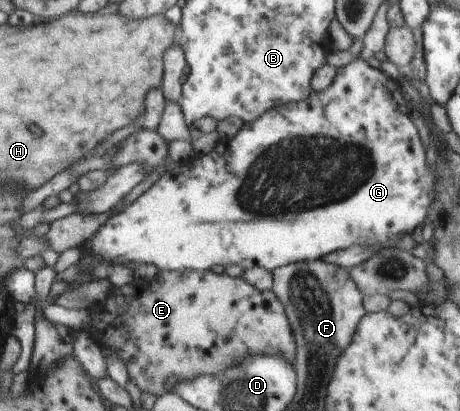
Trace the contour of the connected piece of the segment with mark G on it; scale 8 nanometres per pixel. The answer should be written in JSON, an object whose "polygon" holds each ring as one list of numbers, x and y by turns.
{"polygon":[[355,58,345,66,338,68,335,81,325,91,314,91,311,99,301,103,289,103,285,107,274,107,253,123,244,123,241,129,227,142,219,142,218,146,207,155,199,155,191,162,174,165,165,170,164,175,146,193,143,193,133,204,122,212,112,216,99,232,90,240,87,255,80,259,79,269,83,275,96,270,99,277,104,277,101,270,105,263,109,267,125,266,125,263,143,263,157,265,160,272,164,270,209,271,215,265,239,265,243,270,261,267,273,272,281,267,300,262,311,262,350,246,385,246,397,242,400,238,413,232,427,217,427,209,433,203,435,183,439,179,439,171,425,163,425,149,419,138,415,125,409,120,411,107,403,99,396,80,385,76,377,68,369,67,363,59]]}

